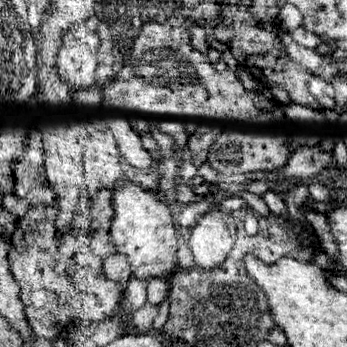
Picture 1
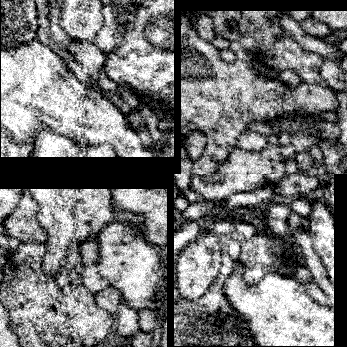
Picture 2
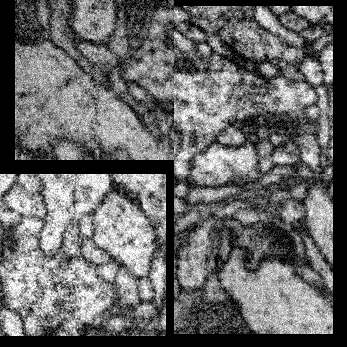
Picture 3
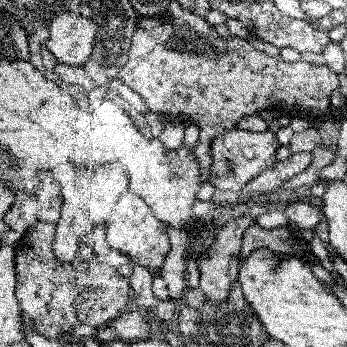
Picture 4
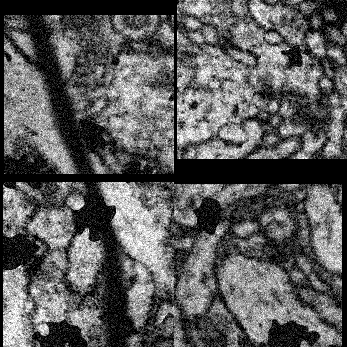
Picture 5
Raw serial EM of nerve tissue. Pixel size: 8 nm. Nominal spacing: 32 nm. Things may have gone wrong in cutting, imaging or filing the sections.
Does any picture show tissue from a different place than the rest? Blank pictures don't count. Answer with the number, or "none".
none

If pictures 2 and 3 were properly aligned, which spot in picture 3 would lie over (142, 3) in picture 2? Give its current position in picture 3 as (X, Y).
(155, 6)

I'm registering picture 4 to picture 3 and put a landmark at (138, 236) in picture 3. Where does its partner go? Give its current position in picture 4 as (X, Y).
(153, 238)

